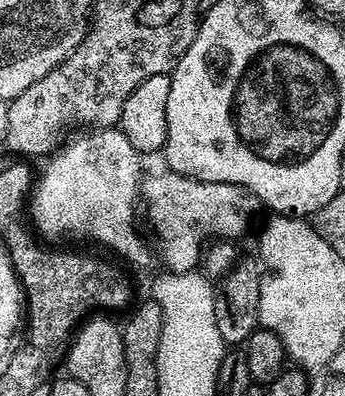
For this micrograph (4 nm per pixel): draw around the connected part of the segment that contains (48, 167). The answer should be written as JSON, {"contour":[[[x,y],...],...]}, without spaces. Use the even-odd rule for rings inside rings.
{"contour":[[[96,128],[91,132],[84,132],[81,138],[76,138],[68,147],[57,149],[55,153],[47,159],[48,162],[44,166],[44,175],[39,175],[38,181],[34,186],[34,193],[30,198],[30,222],[34,227],[35,233],[39,235],[41,239],[52,240],[48,238],[89,238],[92,242],[97,242],[100,246],[105,246],[108,250],[113,250],[117,254],[117,259],[125,258],[128,262],[133,262],[136,266],[148,266],[154,262],[154,250],[151,245],[148,246],[140,239],[140,234],[136,231],[136,202],[141,201],[142,198],[142,173],[140,174],[140,161],[142,161],[141,155],[130,144],[130,140],[126,140],[126,136],[118,128]]]}

